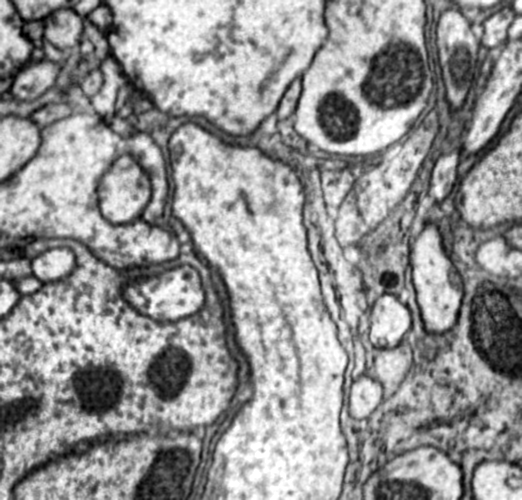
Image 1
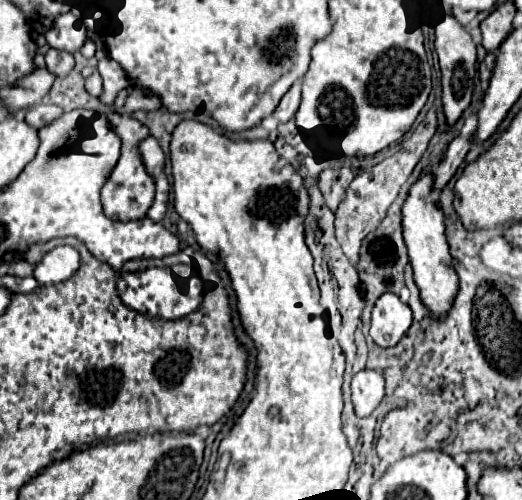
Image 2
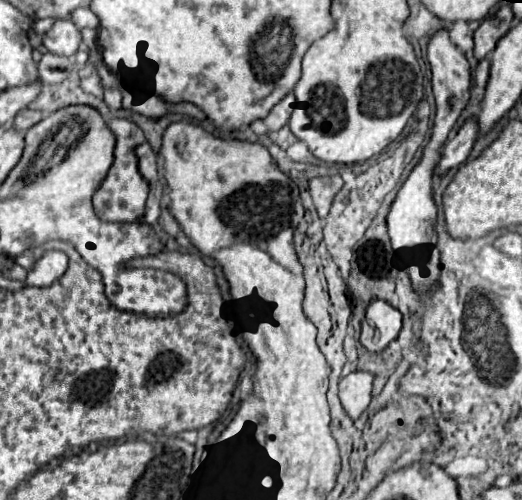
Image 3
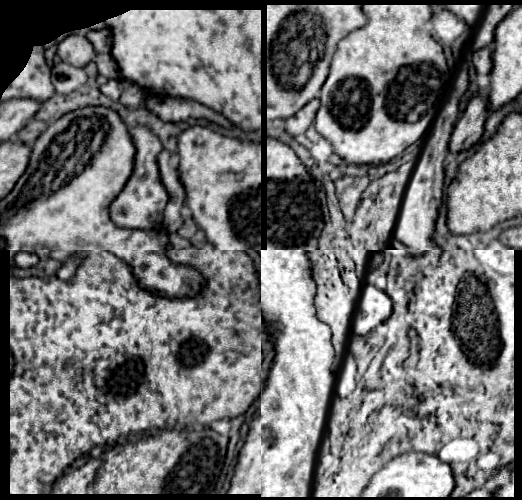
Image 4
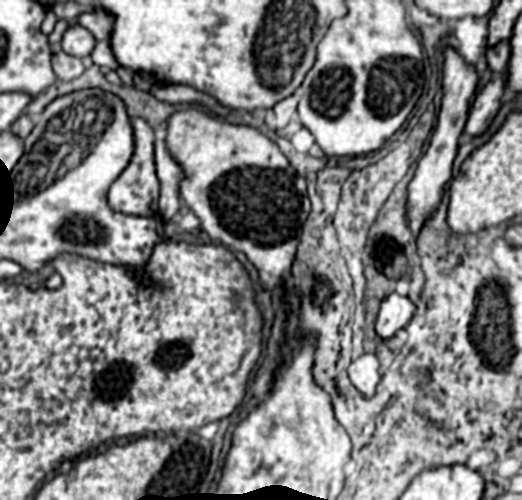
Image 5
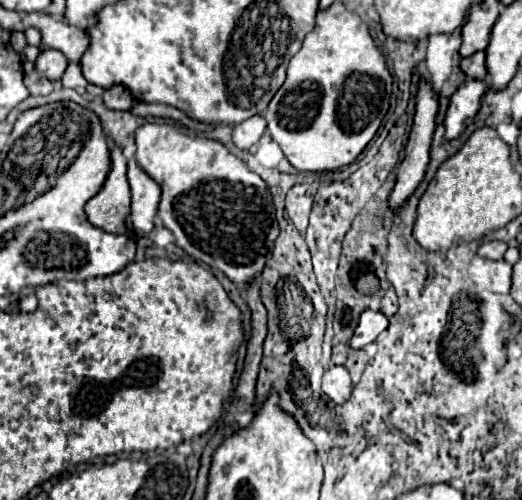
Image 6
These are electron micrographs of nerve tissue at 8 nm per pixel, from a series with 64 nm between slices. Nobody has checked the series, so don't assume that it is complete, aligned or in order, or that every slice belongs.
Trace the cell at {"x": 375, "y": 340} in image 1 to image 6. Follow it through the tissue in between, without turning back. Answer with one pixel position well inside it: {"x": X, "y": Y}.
{"x": 371, "y": 324}

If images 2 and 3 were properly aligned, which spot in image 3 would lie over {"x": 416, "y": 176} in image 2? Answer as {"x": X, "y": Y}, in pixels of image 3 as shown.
{"x": 407, "y": 184}

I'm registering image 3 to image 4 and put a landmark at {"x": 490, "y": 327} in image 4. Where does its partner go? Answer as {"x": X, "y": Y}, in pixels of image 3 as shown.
{"x": 498, "y": 342}

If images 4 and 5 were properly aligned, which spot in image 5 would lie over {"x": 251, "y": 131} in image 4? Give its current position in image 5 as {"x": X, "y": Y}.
{"x": 240, "y": 118}

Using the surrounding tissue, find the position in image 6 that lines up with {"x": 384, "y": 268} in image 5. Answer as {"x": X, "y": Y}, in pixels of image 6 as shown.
{"x": 356, "y": 284}

